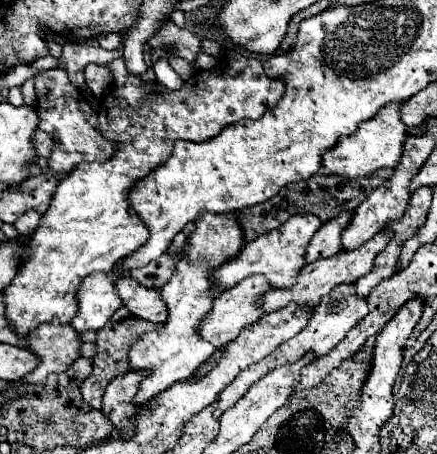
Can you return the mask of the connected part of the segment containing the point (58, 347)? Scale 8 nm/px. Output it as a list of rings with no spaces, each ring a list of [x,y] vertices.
[[[53,320],[53,322],[47,322],[47,324],[31,330],[31,334],[27,338],[29,338],[31,352],[37,354],[41,362],[39,362],[37,370],[33,370],[31,374],[27,374],[27,378],[21,380],[21,384],[45,382],[51,372],[65,372],[81,356],[81,334],[71,324],[61,324],[59,320],[57,322]]]

